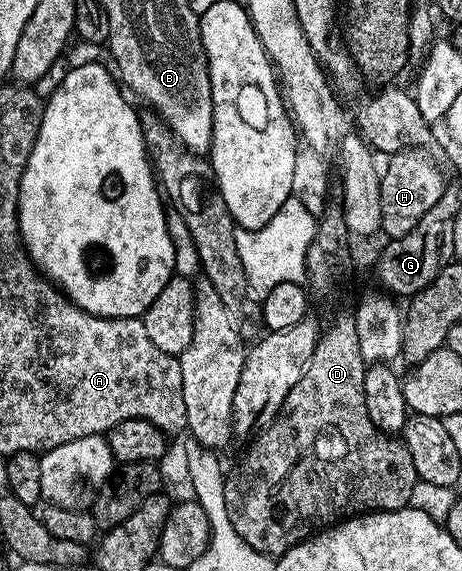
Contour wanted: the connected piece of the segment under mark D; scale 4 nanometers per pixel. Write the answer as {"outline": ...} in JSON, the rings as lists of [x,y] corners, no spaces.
{"outline":[[[351,311],[339,313],[328,325],[322,326],[319,342],[313,351],[313,359],[307,365],[305,375],[301,375],[297,387],[293,387],[293,391],[289,391],[281,411],[275,416],[273,423],[269,423],[267,428],[250,442],[252,445],[248,447],[243,462],[232,473],[230,470],[226,474],[223,482],[225,507],[229,511],[229,519],[237,531],[237,535],[241,535],[241,539],[245,539],[245,543],[249,543],[249,547],[253,547],[259,553],[282,555],[289,552],[295,545],[306,541],[308,537],[318,533],[320,529],[326,529],[348,517],[358,517],[372,511],[406,509],[410,506],[413,487],[420,480],[421,475],[417,471],[417,467],[413,467],[413,455],[409,455],[409,447],[403,444],[398,436],[383,433],[374,425],[373,420],[369,419],[369,413],[365,407],[365,394],[362,390],[364,368],[365,362],[357,341],[355,314]]]}

